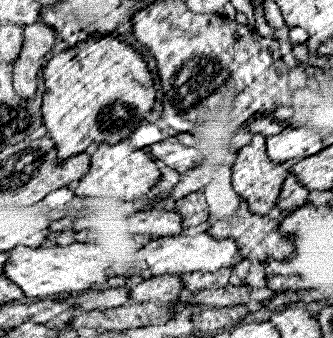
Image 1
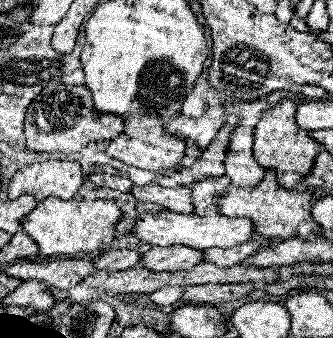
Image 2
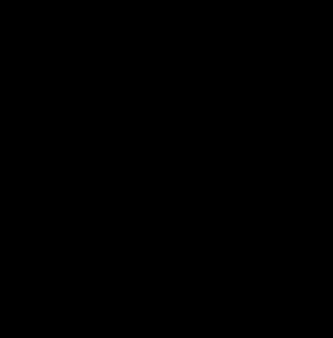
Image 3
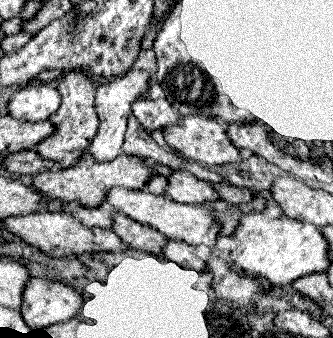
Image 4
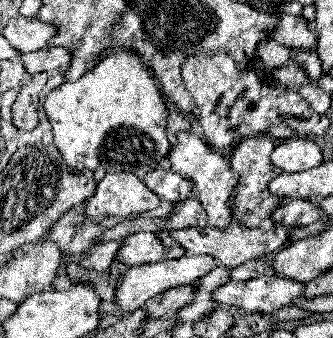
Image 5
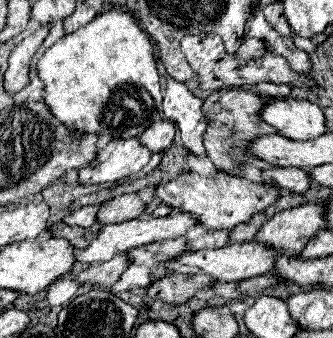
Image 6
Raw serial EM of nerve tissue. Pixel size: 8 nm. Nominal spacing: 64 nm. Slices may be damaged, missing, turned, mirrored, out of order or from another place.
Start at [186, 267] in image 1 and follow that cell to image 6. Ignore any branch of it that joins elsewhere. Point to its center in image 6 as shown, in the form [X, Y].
[112, 240]

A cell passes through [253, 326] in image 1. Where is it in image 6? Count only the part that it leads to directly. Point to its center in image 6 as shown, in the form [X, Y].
[269, 320]

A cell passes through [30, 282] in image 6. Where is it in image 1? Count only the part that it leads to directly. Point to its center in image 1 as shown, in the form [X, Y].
[37, 270]

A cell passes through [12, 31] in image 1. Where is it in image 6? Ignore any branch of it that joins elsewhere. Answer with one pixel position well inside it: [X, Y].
[20, 10]

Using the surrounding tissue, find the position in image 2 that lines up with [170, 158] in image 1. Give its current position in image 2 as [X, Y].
[201, 130]

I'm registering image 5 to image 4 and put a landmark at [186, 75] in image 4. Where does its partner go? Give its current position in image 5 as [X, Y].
[133, 136]

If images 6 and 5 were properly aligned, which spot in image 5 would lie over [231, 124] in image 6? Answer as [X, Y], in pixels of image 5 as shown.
[252, 176]

